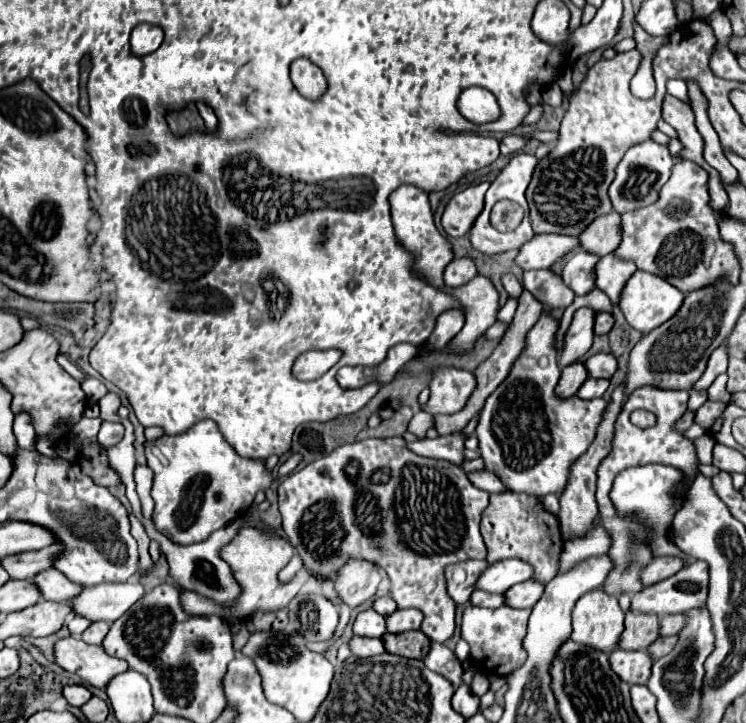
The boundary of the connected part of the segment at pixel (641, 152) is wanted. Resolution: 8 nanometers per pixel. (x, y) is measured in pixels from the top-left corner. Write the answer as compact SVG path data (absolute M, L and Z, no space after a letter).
M647 139L627 151L627 155L621 159L619 167L615 169L615 179L609 187L609 199L613 203L613 211L627 213L645 205L651 205L657 201L661 187L671 177L671 169L675 165L673 155L665 145L655 143L653 139Z

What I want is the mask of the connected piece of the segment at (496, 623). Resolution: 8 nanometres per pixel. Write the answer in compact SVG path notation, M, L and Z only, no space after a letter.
M467 605L463 611L461 621L461 639L465 639L471 647L469 657L473 665L487 673L505 677L511 671L519 669L527 661L527 653L523 651L523 635L527 633L527 619L531 615L531 609L513 609L513 607L497 607L497 609L483 609Z

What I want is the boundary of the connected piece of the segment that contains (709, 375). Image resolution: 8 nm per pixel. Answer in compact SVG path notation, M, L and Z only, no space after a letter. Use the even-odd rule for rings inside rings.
M721 345L719 349L713 351L713 355L709 357L709 363L707 363L707 369L703 373L703 377L695 383L695 391L707 391L709 385L717 379L717 375L725 373L727 371L727 349L725 345Z

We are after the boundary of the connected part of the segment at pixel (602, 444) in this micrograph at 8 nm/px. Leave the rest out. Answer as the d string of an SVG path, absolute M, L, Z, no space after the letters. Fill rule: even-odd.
M623 383L613 391L611 395L611 401L607 405L607 409L603 411L603 419L597 427L597 435L591 443L591 447L571 465L571 475L569 475L569 481L567 481L567 487L565 491L561 493L561 511L559 511L559 523L561 523L561 533L565 539L571 539L571 537L577 537L577 535L583 535L583 531L587 531L593 523L593 519L597 517L597 503L595 503L595 481L597 481L597 475L595 475L595 469L597 465L601 463L601 459L609 453L611 449L611 439L613 439L613 423L621 411L625 403L625 395L623 395Z

